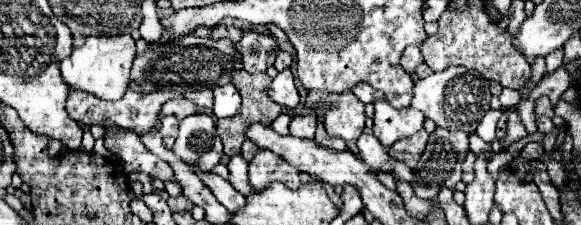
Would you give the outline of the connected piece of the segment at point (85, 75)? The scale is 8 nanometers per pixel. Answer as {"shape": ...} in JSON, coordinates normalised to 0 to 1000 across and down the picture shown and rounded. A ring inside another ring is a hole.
{"shape":[[[224,151],[148,169],[145,204],[127,213],[117,258],[107,267],[107,347],[124,400],[155,409],[176,444],[207,444],[224,373],[224,302],[231,267],[231,169]]]}

